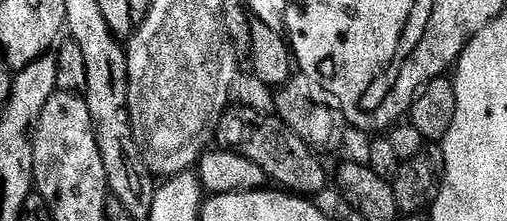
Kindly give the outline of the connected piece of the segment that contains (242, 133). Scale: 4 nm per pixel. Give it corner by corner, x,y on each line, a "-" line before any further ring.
231,105
220,120
216,142
219,147
229,148
235,154
252,160
252,164
258,165
259,168
264,168
267,179
271,183
277,184
281,189
291,194
315,196
314,194
320,193
326,186
326,170
322,167
321,162
323,159
315,151
311,150
308,144
304,144
304,140
300,140
300,136
296,136
296,132
292,132
292,128
288,128
288,124
280,121
275,113
261,114
252,108

